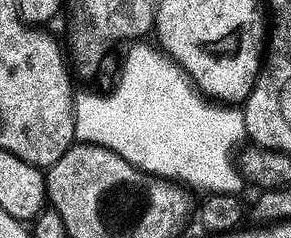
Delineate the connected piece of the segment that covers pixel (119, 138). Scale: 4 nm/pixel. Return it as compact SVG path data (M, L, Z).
M137 42L130 47L133 49L121 64L121 77L113 92L106 96L101 92L85 92L76 97L76 139L83 144L111 150L131 167L138 168L150 177L176 182L189 190L198 188L201 194L240 193L240 188L246 187L247 180L235 157L247 140L244 111L237 106L214 102L160 47L145 43L149 42Z

